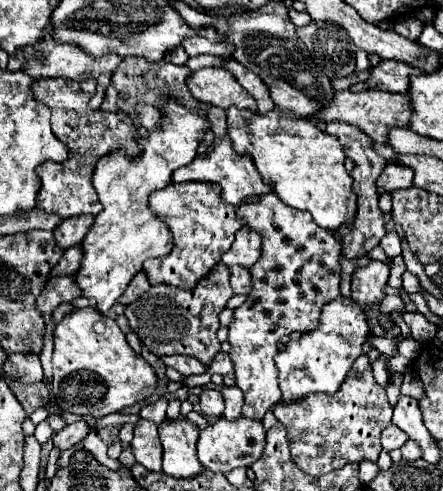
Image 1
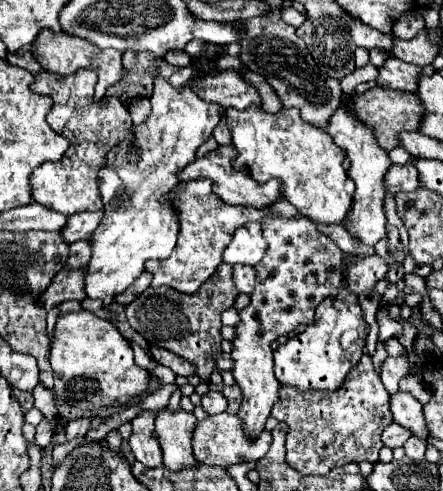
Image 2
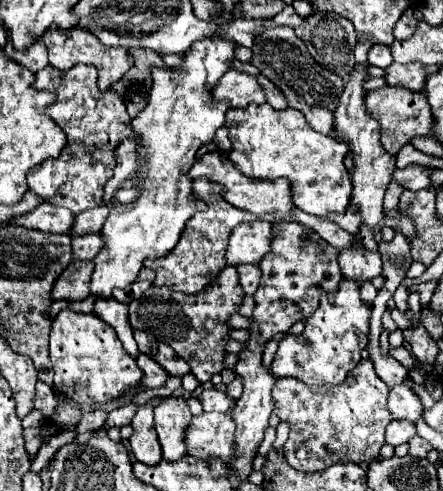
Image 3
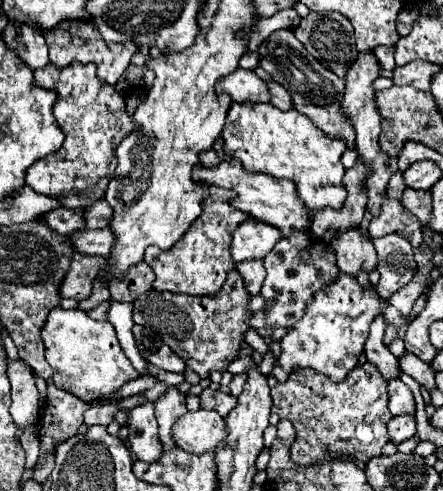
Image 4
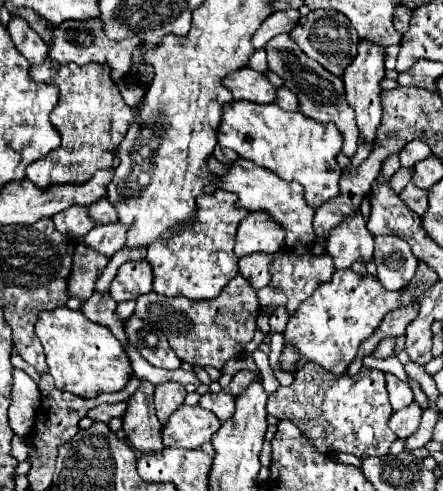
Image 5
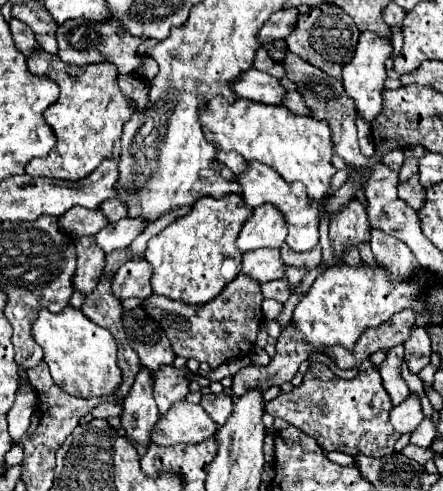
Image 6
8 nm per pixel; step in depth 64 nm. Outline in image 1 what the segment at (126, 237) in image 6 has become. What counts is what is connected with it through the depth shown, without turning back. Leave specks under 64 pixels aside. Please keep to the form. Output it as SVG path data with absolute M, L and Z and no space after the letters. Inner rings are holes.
M78 244L64 252L64 258L52 270L52 276L56 276L56 274L74 274L76 268L80 268L80 246Z

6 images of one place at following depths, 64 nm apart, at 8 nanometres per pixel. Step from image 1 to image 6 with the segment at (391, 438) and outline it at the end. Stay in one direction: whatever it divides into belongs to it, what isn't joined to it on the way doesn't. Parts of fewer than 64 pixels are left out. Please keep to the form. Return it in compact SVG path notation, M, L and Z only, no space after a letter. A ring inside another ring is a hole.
M410 394L408 400L400 402L398 406L392 408L390 412L390 422L392 426L400 432L400 434L406 434L406 432L414 432L416 426L424 420L424 414L422 414L422 406L420 406L420 400L416 394Z

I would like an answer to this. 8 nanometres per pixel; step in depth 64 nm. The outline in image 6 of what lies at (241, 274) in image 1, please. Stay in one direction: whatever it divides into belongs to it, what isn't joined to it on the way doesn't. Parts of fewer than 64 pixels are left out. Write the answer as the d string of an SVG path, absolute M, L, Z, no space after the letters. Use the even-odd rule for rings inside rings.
M260 248L244 254L242 272L258 280L260 284L284 278L284 262L280 258L280 250L276 248Z

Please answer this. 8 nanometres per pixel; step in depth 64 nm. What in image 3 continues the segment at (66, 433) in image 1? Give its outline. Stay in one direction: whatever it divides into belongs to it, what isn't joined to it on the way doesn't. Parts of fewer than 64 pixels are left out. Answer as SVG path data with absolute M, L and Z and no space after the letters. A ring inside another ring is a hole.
M96 408L96 410L88 410L80 424L76 426L76 432L92 432L96 428L102 428L106 424L106 418L108 418L108 412L102 410L102 408Z

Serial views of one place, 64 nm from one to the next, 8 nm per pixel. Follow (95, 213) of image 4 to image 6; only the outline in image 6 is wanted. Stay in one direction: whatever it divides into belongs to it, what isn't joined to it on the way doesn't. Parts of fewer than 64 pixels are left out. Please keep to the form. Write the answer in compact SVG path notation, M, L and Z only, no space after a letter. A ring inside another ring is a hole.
M112 198L112 200L106 200L100 210L106 214L106 218L110 222L118 222L120 218L124 218L128 214L128 208L124 208L124 200L120 198Z

